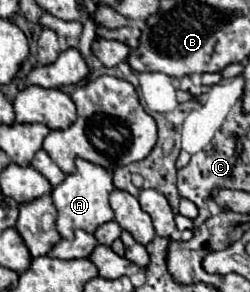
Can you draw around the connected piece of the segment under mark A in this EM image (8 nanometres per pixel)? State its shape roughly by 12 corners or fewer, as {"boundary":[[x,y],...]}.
{"boundary":[[83,158],[51,192],[57,230],[113,220],[113,174]]}

